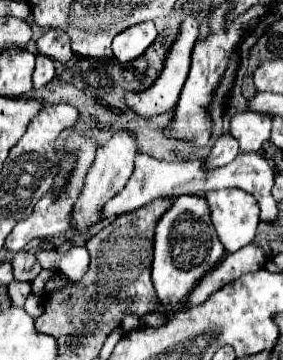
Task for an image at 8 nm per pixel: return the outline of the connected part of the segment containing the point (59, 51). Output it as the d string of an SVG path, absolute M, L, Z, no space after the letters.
M47 29L37 39L37 51L41 55L49 55L55 61L61 61L61 63L67 63L73 55L69 35L65 31L59 31L59 29Z

